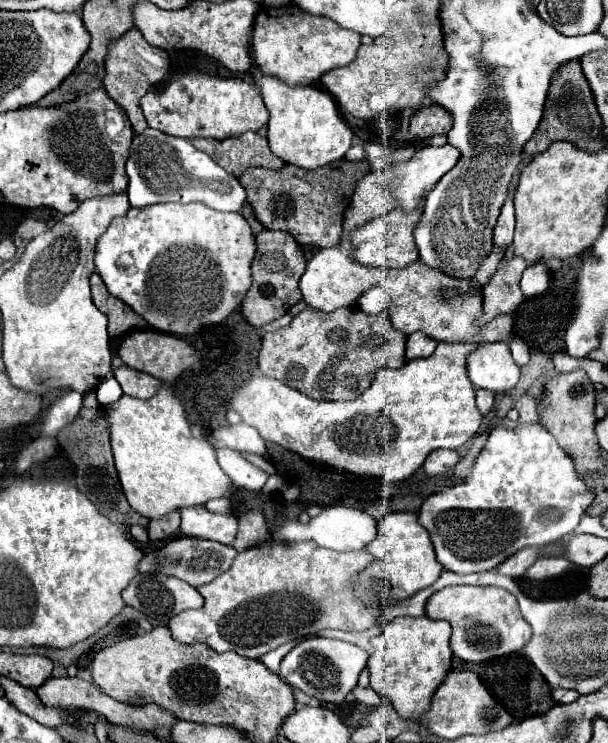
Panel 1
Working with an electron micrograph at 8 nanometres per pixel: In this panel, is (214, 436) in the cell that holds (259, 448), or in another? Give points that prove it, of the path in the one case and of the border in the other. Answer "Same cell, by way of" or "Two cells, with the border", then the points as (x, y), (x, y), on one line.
Same cell, by way of (232, 436)

